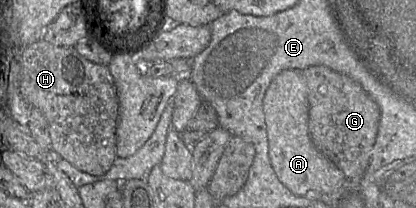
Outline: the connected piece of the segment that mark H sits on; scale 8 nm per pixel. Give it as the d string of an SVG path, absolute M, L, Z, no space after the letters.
M42 39L22 49L18 57L20 65L21 96L32 107L39 109L45 116L49 127L52 150L55 151L57 154L59 154L62 157L62 159L68 161L70 164L72 164L80 171L86 172L94 176L101 176L105 174L110 169L114 160L117 157L116 127L118 121L118 107L119 107L116 87L108 66L95 64L87 60L86 58L81 56L74 47L55 46Z

